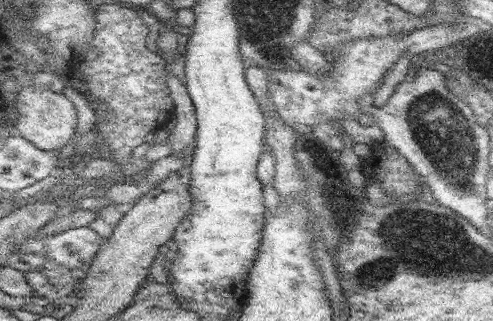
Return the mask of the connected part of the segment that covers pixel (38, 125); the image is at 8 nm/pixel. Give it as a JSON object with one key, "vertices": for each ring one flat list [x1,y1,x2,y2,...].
{"vertices":[[30,81,29,85,21,87,16,104,18,120,16,134,29,140,37,149,51,151,61,149,70,143,77,127,77,113,75,105,65,97,47,87,39,87]]}

